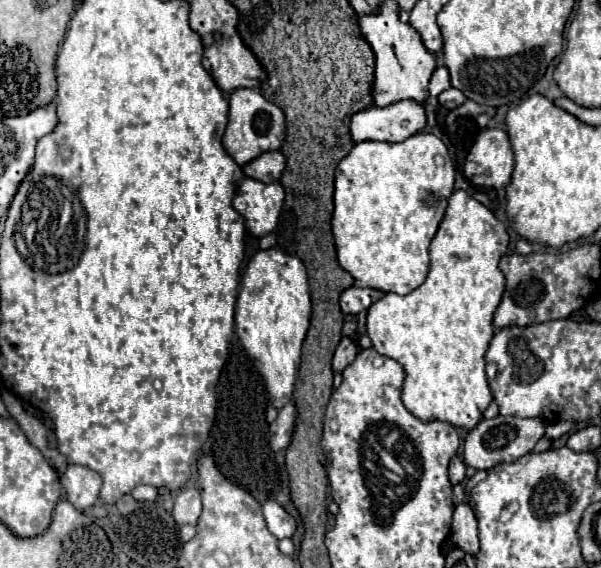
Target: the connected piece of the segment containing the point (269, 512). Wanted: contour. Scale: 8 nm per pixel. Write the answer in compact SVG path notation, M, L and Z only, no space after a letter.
M265 500L261 504L261 512L263 512L263 516L267 520L267 526L269 526L273 536L277 536L279 540L293 536L297 524L295 524L293 516L289 516L275 500Z

